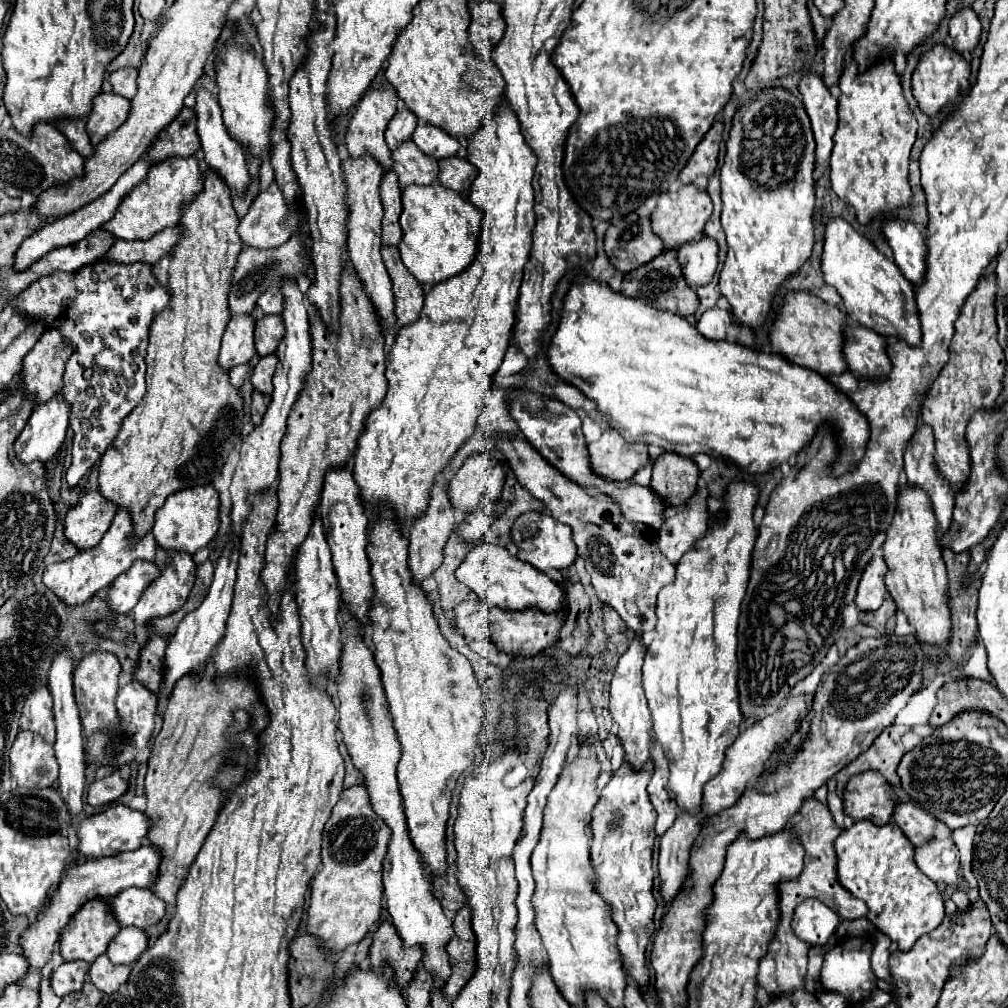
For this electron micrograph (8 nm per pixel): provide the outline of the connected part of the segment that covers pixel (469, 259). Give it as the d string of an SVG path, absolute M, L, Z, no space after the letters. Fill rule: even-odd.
M441 183L421 187L411 185L403 189L401 199L403 213L399 223L403 229L403 239L399 253L409 273L413 273L421 285L433 287L441 281L447 281L475 261L479 233L483 233L483 213L471 201L443 187Z

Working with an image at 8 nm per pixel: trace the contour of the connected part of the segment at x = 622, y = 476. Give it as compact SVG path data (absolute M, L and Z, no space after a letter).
M607 429L599 441L589 443L589 457L599 477L631 481L649 461L649 451L647 443L627 443L615 429Z

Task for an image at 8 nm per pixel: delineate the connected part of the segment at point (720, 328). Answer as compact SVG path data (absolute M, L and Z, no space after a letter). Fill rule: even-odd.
M707 309L697 321L697 331L701 331L707 339L725 339L725 331L731 323L731 315L727 309Z

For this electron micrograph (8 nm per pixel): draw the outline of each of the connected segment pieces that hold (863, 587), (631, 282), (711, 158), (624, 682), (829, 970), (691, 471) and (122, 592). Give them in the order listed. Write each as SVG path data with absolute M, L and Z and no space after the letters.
M873 557L859 581L859 589L855 597L859 611L875 611L881 607L887 593L883 583L885 573L887 573L887 565L883 563L883 557Z
M663 251L661 255L651 259L651 263L645 263L643 267L637 267L635 271L629 271L623 277L621 293L627 295L627 297L633 297L633 299L639 299L639 301L643 301L651 307L671 311L671 313L681 315L681 317L693 315L699 309L699 297L697 297L695 289L687 287L687 283L683 279L683 271L679 271L677 251Z
M717 119L713 123L711 131L707 131L705 139L699 143L695 153L687 161L687 165L681 173L683 183L695 183L695 179L699 175L707 175L707 177L713 175L713 171L717 167L717 155L719 155L721 139L723 139L723 121Z
M635 635L629 649L623 653L623 657L619 659L619 665L615 669L613 681L611 681L611 715L617 723L617 735L625 747L627 759L635 769L641 769L641 765L649 759L649 749L651 749L651 731L653 731L653 719L651 719L651 711L647 707L647 699L641 687L641 665L643 665L643 657L645 657L645 645L641 643L641 637Z
M851 937L841 943L837 943L829 953L823 955L823 967L821 967L821 985L825 991L841 993L849 1005L863 1005L873 989L877 989L877 977L871 969L871 953L873 953L873 941L867 937Z
M663 453L653 465L651 489L667 499L673 507L679 507L695 493L697 479L699 467L689 457Z
M135 561L129 571L121 573L109 591L109 607L115 613L129 613L141 599L143 591L159 577L159 567L153 561Z

